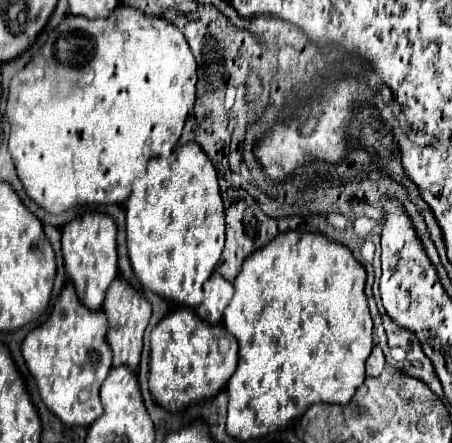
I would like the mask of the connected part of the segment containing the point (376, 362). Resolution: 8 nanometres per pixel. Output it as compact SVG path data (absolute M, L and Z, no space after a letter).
M374 345L372 353L370 353L368 361L366 361L366 375L368 375L368 377L376 377L376 375L380 375L382 369L384 369L384 365L386 365L386 361L384 361L384 353L382 353L382 349L380 349L378 345Z

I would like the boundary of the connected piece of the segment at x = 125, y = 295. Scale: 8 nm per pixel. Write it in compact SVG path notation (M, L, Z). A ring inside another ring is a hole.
M114 279L106 299L104 299L104 313L108 317L108 341L112 345L112 353L114 353L114 367L126 365L132 371L136 371L138 363L140 363L140 353L142 353L142 335L148 327L150 321L150 303L134 289L130 287L128 281L124 279Z

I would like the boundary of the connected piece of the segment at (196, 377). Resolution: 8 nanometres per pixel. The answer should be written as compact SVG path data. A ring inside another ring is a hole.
M190 307L168 313L150 335L150 393L168 411L214 397L232 377L238 363L238 341L222 327L196 317Z

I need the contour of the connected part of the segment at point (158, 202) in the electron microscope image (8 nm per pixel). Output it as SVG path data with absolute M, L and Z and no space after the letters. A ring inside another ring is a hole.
M186 143L176 147L168 163L160 167L160 173L158 167L150 165L146 173L136 179L132 195L126 201L126 233L130 263L140 283L164 299L198 307L202 301L202 285L214 273L226 239L224 203L218 189L216 169L200 145Z

